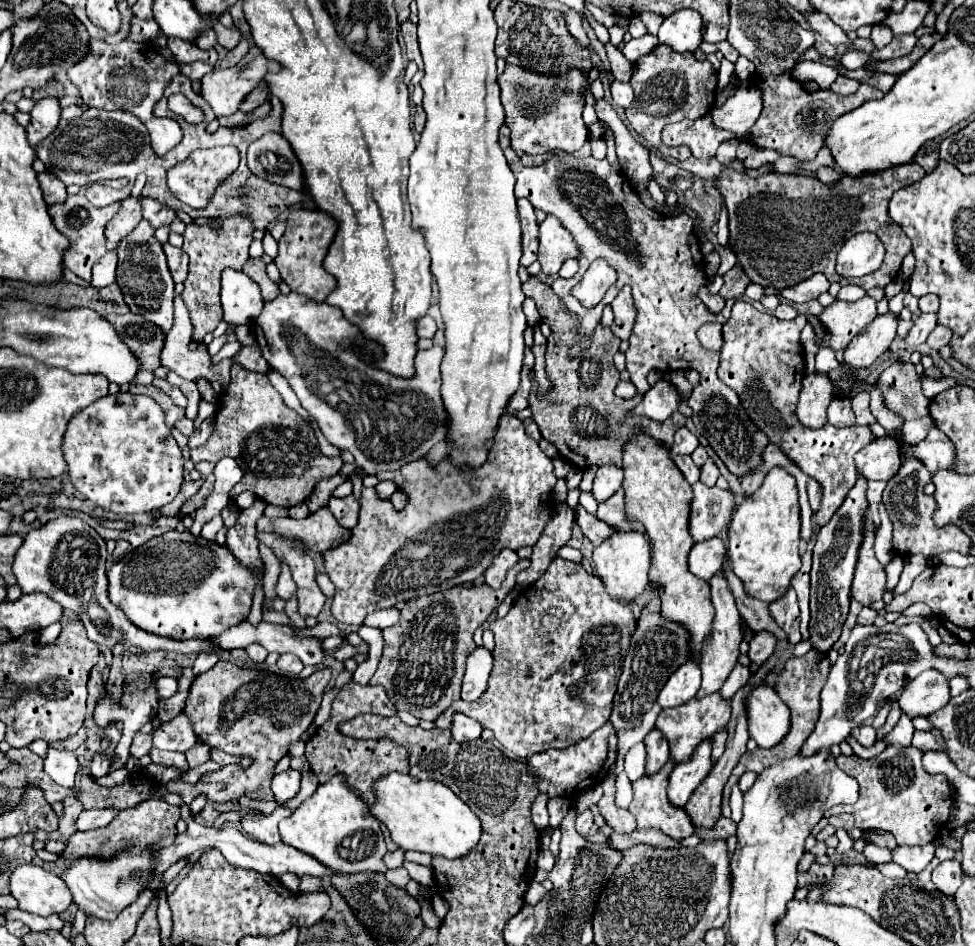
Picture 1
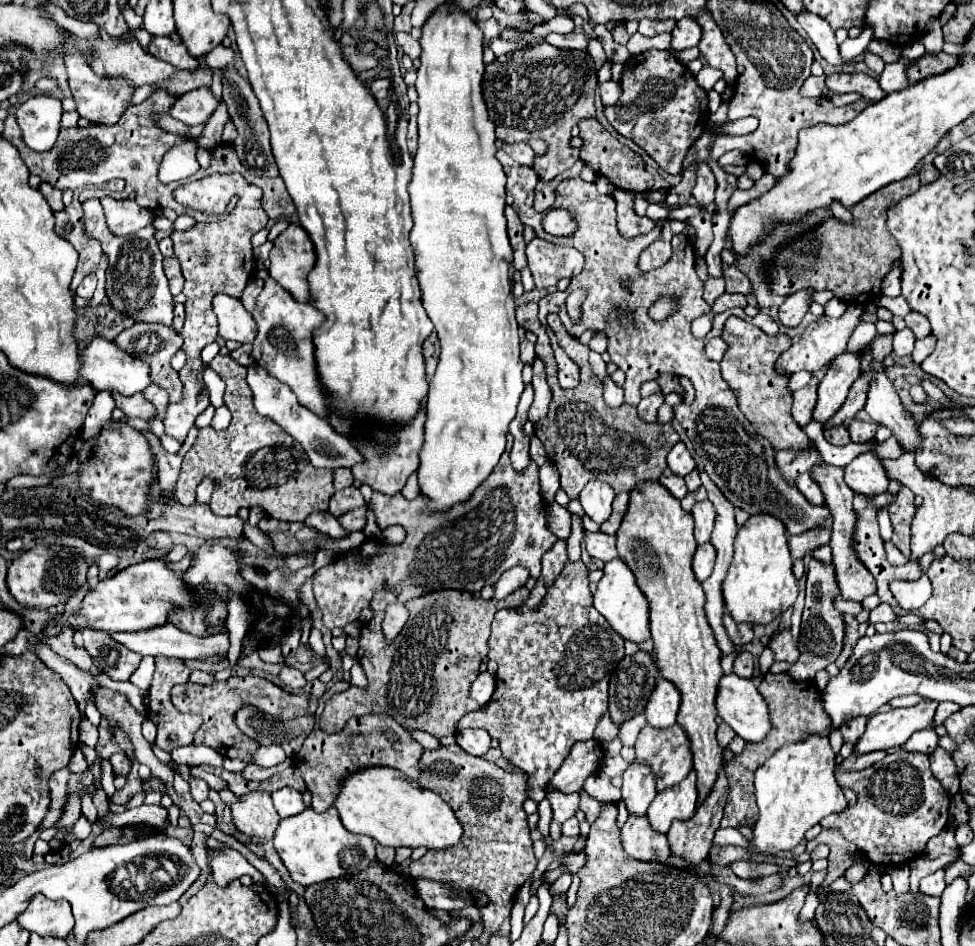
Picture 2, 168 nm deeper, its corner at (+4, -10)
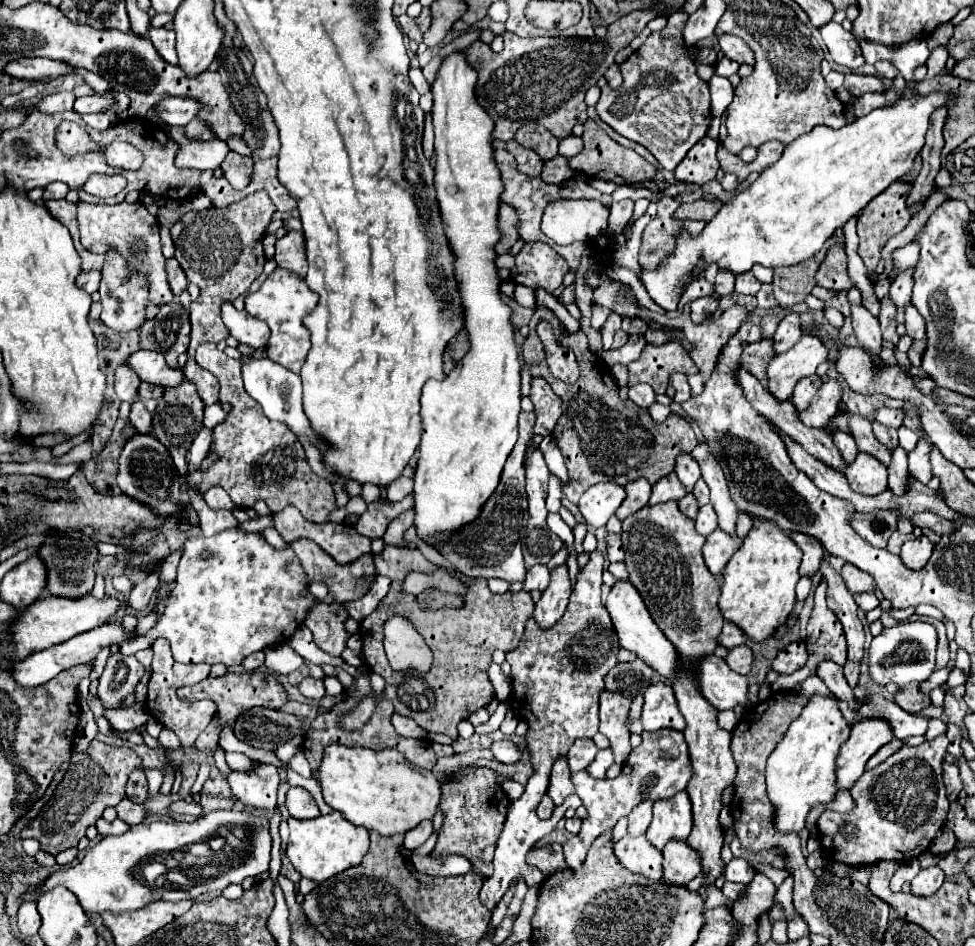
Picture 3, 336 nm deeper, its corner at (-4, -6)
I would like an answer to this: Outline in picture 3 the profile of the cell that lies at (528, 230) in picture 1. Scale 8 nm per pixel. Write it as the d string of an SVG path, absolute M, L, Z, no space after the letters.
M502 202L500 212L498 212L498 222L500 222L500 230L502 230L502 242L498 244L496 252L498 254L508 254L510 248L520 240L520 234L518 234L518 214L516 214L514 206Z

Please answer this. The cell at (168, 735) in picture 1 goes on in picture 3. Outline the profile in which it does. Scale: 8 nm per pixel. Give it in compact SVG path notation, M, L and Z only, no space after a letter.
M158 638L152 644L154 650L154 660L152 660L152 676L148 682L148 696L146 696L146 706L148 712L152 712L156 716L156 720L166 726L168 730L172 730L184 748L192 746L194 740L198 738L198 734L212 722L214 714L216 714L216 706L210 700L200 700L194 704L186 704L182 700L178 700L176 696L176 688L186 686L186 684L196 684L196 680L204 678L204 672L210 672L210 666L206 664L194 664L194 666L186 666L186 664L178 664L172 654L170 654L170 642L166 642L166 638Z

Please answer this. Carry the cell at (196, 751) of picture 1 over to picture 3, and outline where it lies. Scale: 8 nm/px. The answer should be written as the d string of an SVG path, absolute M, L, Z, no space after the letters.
M166 728L160 732L158 740L160 740L160 744L162 744L166 750L170 750L170 752L182 748L182 744L180 744L180 740L174 736L174 732L170 732L170 730L166 730Z

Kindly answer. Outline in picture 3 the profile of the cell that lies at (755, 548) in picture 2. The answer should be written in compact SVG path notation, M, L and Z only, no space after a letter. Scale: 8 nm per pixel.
M756 520L754 528L742 540L742 546L722 572L724 582L718 606L724 614L724 620L738 624L738 628L742 628L748 638L756 642L782 628L796 604L794 588L800 580L800 558L802 550L798 550L786 532L782 532L772 522Z

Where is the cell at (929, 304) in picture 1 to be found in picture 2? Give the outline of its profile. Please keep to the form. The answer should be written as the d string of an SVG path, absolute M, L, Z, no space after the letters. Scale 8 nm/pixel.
M908 312L904 316L904 322L914 332L916 338L926 338L930 334L930 322L928 322L928 318L918 314L918 312Z

